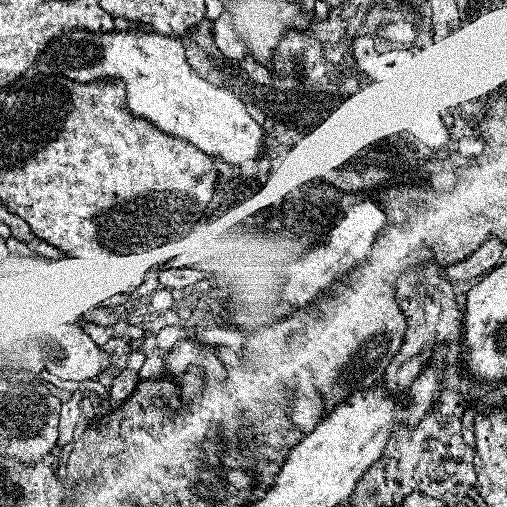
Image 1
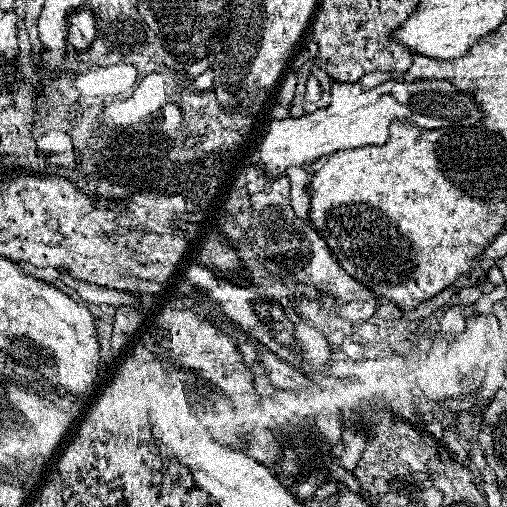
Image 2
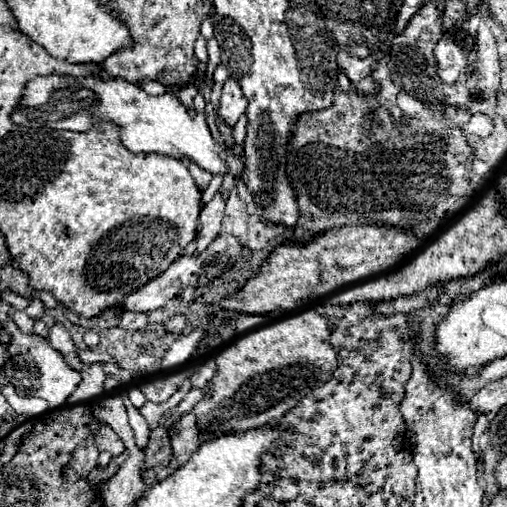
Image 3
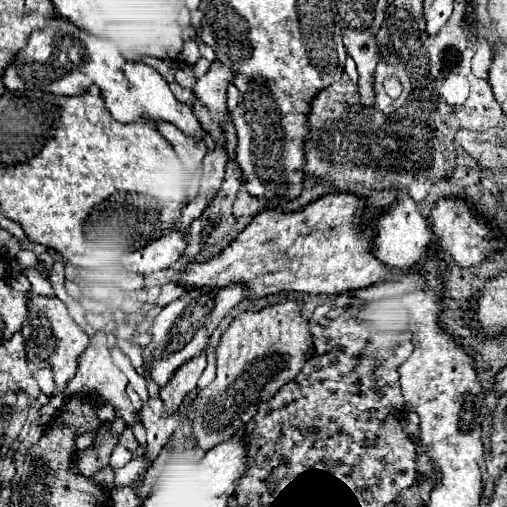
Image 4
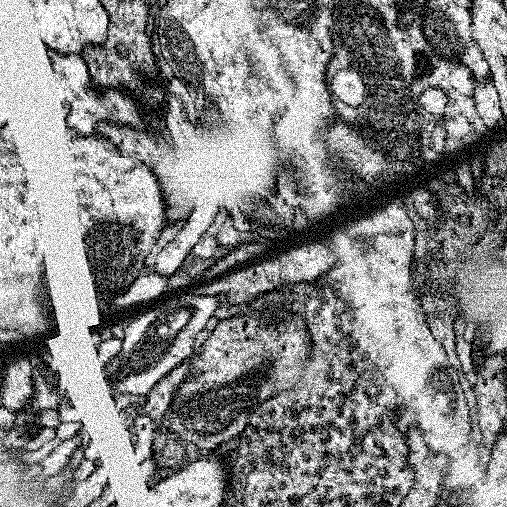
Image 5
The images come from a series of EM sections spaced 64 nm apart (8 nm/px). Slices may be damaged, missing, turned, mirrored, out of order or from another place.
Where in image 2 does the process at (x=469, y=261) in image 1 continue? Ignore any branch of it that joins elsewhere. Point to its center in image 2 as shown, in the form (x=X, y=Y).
(x=88, y=293)

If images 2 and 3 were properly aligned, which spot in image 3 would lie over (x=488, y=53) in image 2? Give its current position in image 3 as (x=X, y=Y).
(x=23, y=55)

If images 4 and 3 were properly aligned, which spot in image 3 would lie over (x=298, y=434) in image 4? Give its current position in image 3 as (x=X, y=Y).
(x=309, y=458)

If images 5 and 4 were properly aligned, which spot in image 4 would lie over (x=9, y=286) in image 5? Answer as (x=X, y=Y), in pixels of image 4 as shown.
(x=53, y=215)

